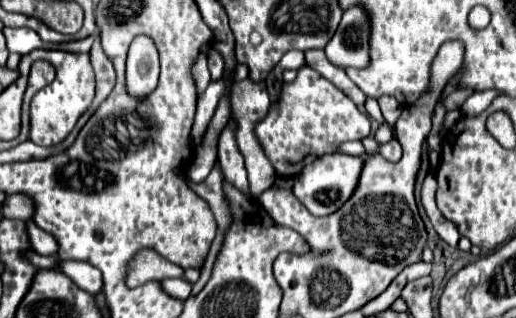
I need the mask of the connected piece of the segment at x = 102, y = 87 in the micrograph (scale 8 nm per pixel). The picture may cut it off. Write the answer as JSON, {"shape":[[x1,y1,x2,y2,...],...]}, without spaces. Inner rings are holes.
{"shape":[[99,35,95,37,95,43,93,43,89,55,91,55,91,63,93,63,93,69,95,69,97,95,95,95,91,107,87,109,87,113,85,113,85,115,81,117,81,121,77,123,79,127,93,115,93,111,97,109,97,105,103,101,101,97,107,97,107,95,113,91,113,87,115,87,115,67,113,67,113,63,111,63,111,59,105,55,105,51,103,51,103,47,101,47,101,43,99,43]]}

